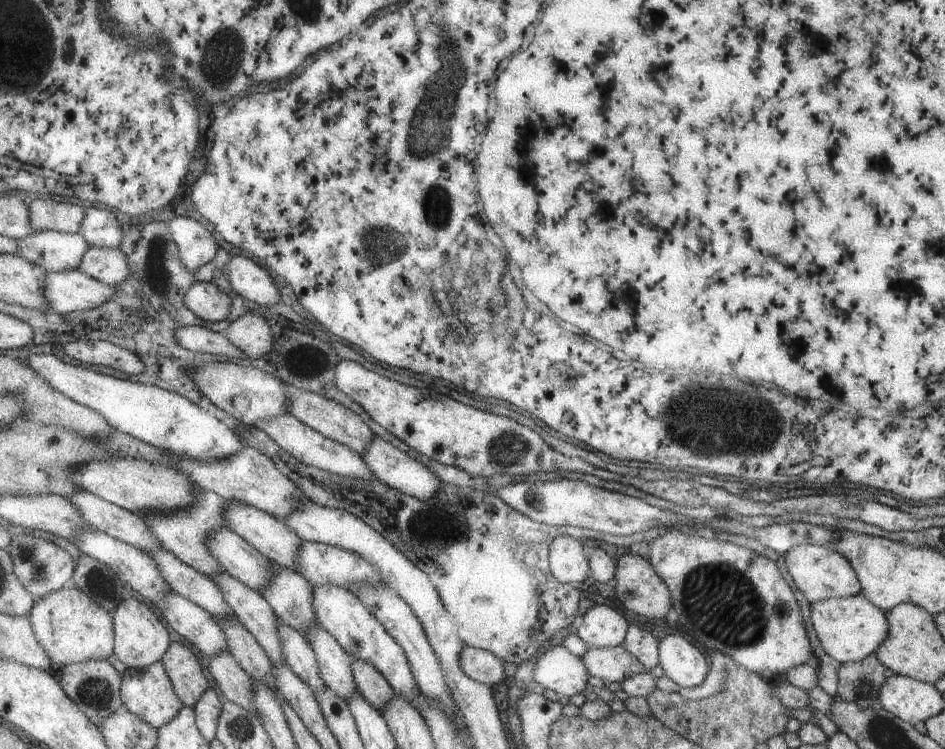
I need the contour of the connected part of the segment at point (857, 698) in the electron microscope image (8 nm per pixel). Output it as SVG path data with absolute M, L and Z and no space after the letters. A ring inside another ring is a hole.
M875 653L868 654L859 662L840 664L837 670L837 692L836 698L841 701L851 701L859 708L879 708L879 688L885 682L885 667L875 658Z

